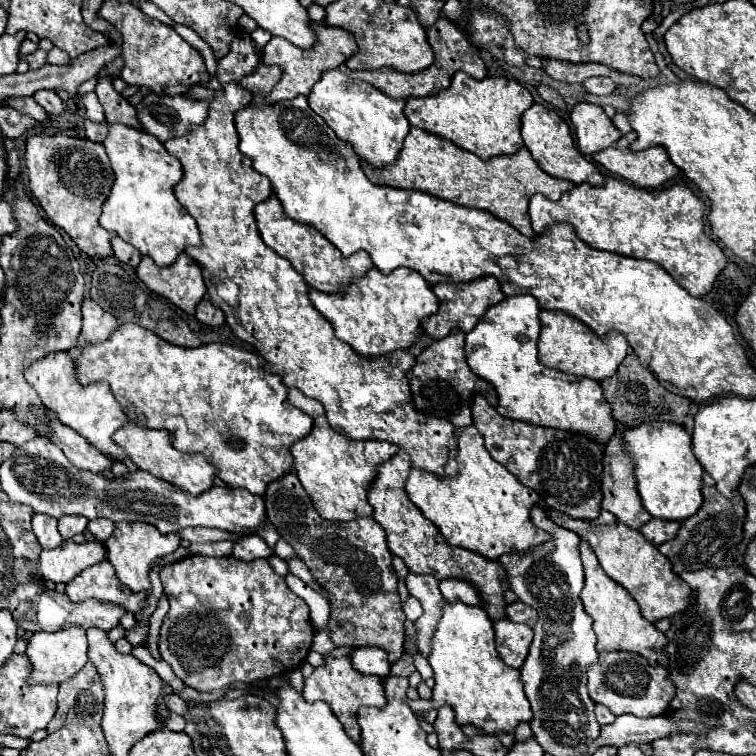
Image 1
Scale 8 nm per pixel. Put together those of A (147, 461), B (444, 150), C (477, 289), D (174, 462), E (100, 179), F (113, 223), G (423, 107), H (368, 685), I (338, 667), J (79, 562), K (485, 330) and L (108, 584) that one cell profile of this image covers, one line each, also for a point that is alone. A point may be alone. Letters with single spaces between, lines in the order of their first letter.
A D
B
C
E
F
G
H I
J
K
L

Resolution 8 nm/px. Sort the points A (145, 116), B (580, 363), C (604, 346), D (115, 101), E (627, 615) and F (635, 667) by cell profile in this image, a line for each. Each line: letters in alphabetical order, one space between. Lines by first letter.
A
B C
D
E
F

